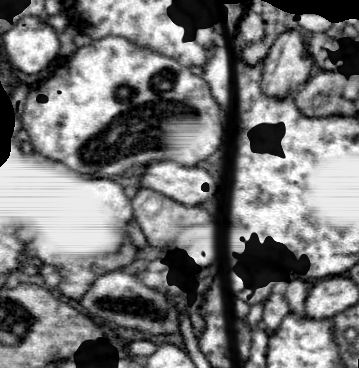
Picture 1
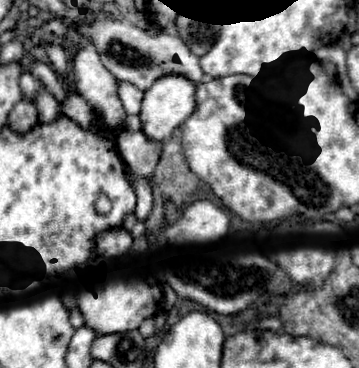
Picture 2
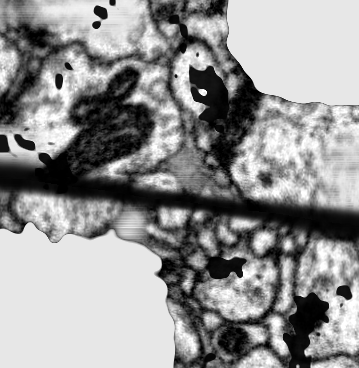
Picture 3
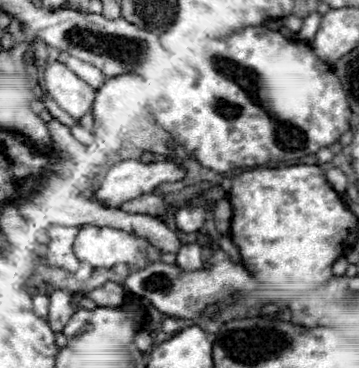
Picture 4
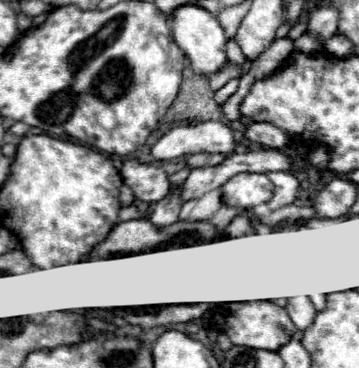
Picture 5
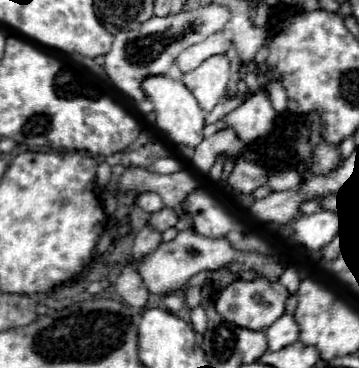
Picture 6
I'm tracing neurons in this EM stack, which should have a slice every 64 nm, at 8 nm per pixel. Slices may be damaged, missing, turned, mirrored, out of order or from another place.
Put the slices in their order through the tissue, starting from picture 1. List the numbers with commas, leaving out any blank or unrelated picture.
1, 3, 2, 5, 4, 6

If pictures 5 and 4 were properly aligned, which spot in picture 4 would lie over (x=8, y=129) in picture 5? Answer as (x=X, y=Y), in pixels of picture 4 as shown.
(x=333, y=156)

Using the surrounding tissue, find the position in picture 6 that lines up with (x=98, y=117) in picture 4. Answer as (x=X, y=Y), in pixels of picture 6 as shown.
(x=187, y=104)

